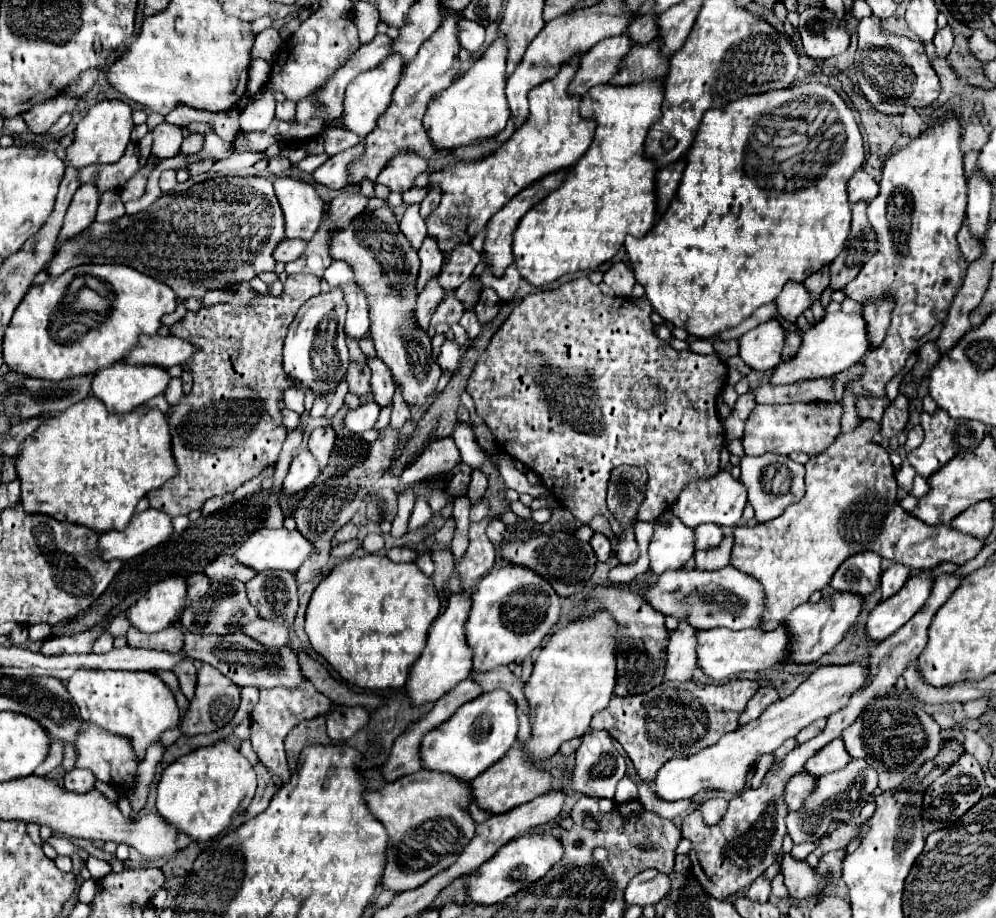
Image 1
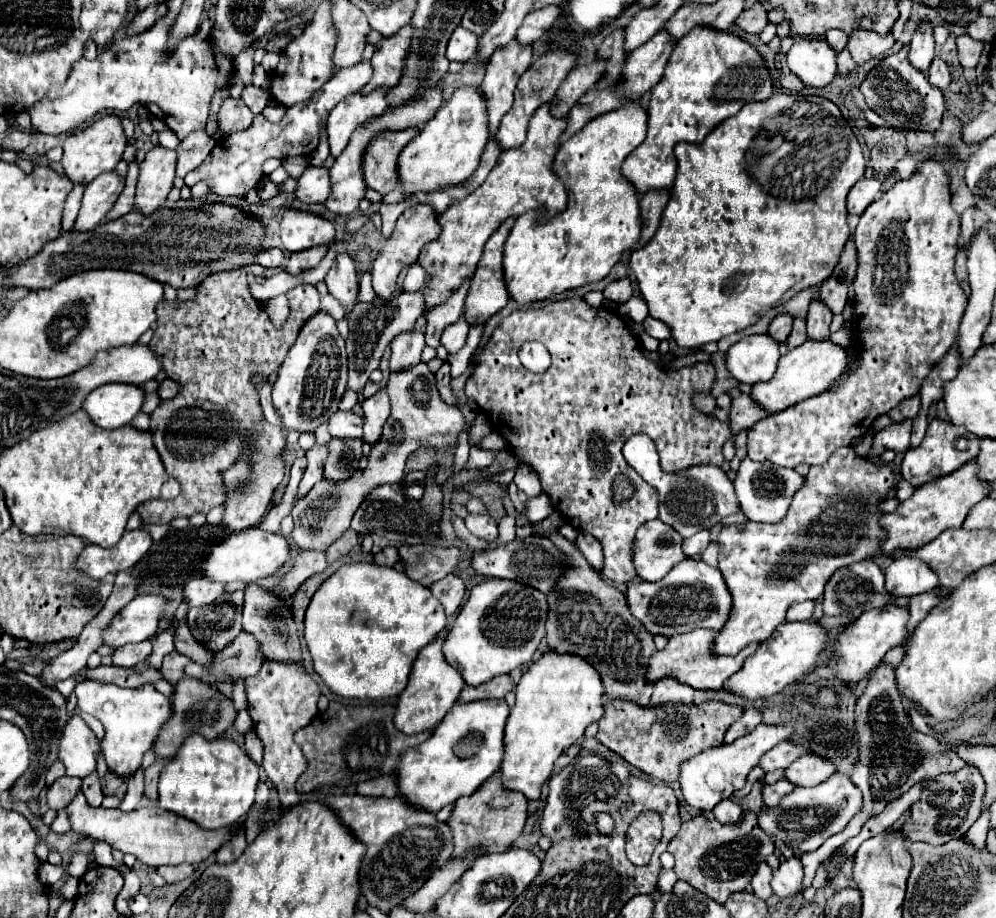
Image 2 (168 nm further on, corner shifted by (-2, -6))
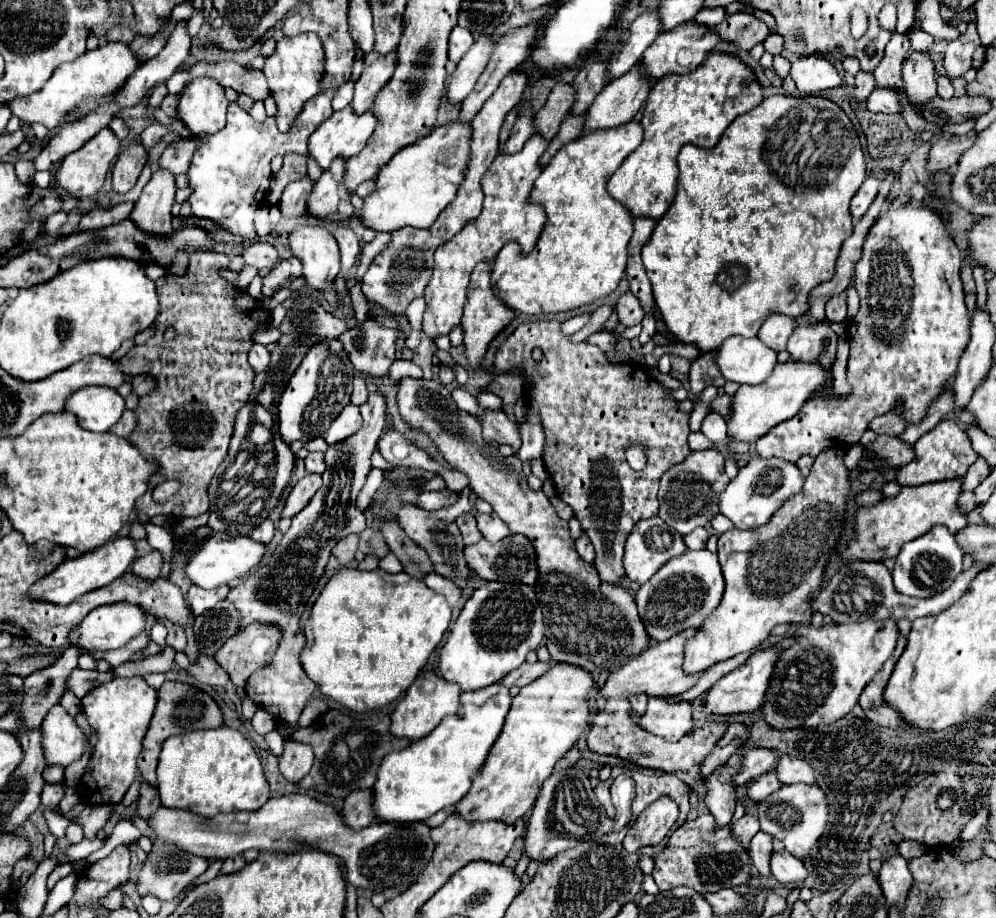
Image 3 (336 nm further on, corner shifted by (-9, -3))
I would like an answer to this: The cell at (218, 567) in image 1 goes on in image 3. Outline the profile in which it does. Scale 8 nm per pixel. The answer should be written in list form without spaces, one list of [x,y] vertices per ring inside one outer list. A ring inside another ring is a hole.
[[[191,585],[189,593],[187,593],[187,603],[189,603],[195,617],[213,609],[219,601],[221,601],[221,593],[217,589],[207,591],[207,589],[201,589],[197,585]]]

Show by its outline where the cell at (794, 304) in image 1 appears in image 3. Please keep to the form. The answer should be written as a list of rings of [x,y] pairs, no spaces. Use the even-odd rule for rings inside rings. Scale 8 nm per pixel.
[[[771,315],[763,327],[759,329],[759,339],[771,347],[773,351],[783,351],[787,347],[787,339],[791,337],[791,333],[795,331],[797,321],[785,315]]]

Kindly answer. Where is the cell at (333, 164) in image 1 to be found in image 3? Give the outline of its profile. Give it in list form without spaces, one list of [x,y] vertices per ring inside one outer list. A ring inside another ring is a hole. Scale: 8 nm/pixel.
[[[299,179],[299,181],[293,181],[289,183],[285,189],[283,189],[283,195],[279,199],[279,209],[283,213],[283,217],[291,219],[291,217],[297,217],[297,215],[303,215],[303,209],[305,209],[305,201],[307,201],[307,195],[311,193],[313,189],[313,183],[309,179]]]

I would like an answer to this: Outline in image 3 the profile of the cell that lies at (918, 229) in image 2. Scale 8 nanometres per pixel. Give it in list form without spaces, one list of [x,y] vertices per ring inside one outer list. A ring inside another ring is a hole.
[[[911,203],[899,205],[897,209],[889,209],[875,221],[871,227],[863,255],[855,265],[855,289],[859,293],[861,305],[857,315],[851,319],[847,329],[847,341],[851,345],[849,365],[847,365],[847,381],[853,389],[853,395],[815,395],[809,399],[801,411],[789,421],[779,423],[767,435],[763,435],[757,443],[759,457],[777,457],[789,463],[795,463],[801,455],[817,457],[831,445],[847,443],[853,445],[867,431],[869,421],[889,411],[901,413],[907,425],[921,423],[925,419],[929,405],[941,395],[947,383],[957,373],[957,363],[971,339],[969,333],[969,311],[963,301],[963,287],[959,279],[959,269],[963,263],[963,253],[951,239],[945,229],[941,217],[927,209],[913,209]]]

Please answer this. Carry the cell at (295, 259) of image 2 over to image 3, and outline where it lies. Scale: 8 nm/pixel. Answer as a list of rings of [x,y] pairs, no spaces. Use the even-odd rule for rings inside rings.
[[[291,257],[291,259],[285,259],[281,263],[277,263],[265,277],[263,277],[263,295],[265,297],[271,297],[273,293],[277,293],[279,289],[283,287],[289,287],[293,279],[301,277],[301,261],[297,257]]]

